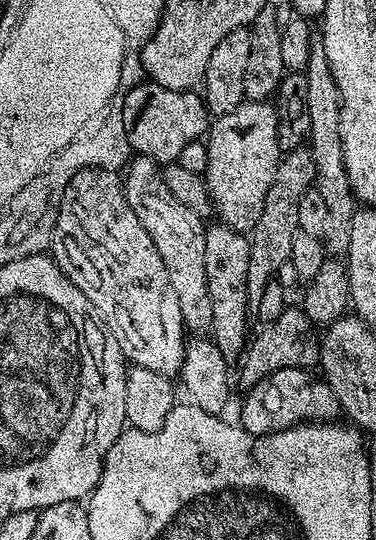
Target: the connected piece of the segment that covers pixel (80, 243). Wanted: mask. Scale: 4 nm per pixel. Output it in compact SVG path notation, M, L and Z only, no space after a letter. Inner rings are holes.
M83 168L78 170L78 174L74 174L74 178L70 178L60 203L60 213L56 219L56 225L52 231L50 255L64 271L66 278L70 278L70 282L74 282L74 286L78 286L78 290L82 290L82 294L86 294L86 298L96 309L101 321L118 342L125 361L131 362L138 368L149 368L169 378L175 377L179 373L184 361L186 329L182 322L182 310L178 306L178 294L174 294L174 285L170 283L170 274L166 274L166 266L162 263L162 257L158 254L158 249L154 247L154 241L151 240L150 234L146 234L146 226L142 226L142 222L138 222L138 214L134 214L134 210L130 210L130 202L126 202L122 176L119 171L110 168Z

